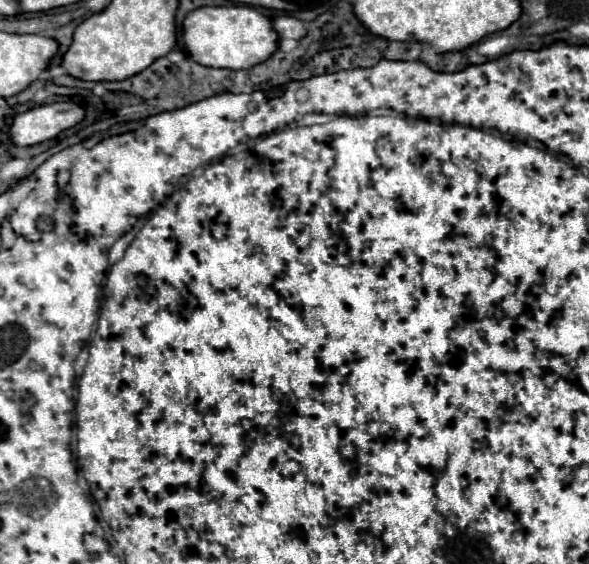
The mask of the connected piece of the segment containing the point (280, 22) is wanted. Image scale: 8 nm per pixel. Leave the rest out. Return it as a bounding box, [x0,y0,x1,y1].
[274,17,306,39]

